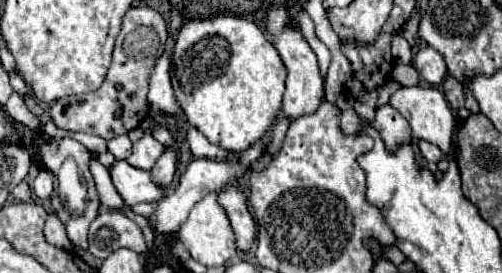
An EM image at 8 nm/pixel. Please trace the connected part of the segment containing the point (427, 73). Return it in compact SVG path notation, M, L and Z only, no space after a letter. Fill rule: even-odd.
M421 47L419 53L417 53L417 57L415 57L415 61L413 61L413 67L431 85L441 85L443 79L445 79L445 75L447 75L445 59L433 47Z

